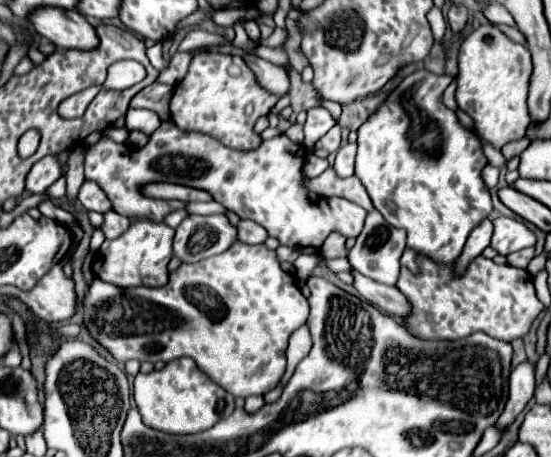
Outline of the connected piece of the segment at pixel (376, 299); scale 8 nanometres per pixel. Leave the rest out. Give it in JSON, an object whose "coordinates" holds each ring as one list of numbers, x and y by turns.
{"coordinates":[[356,271,352,275,354,275,354,287,358,289,358,293,374,307,380,307,384,313,392,317,400,317,400,319,404,319,412,311,410,301,406,299,406,295,398,291,398,287,380,285]]}

